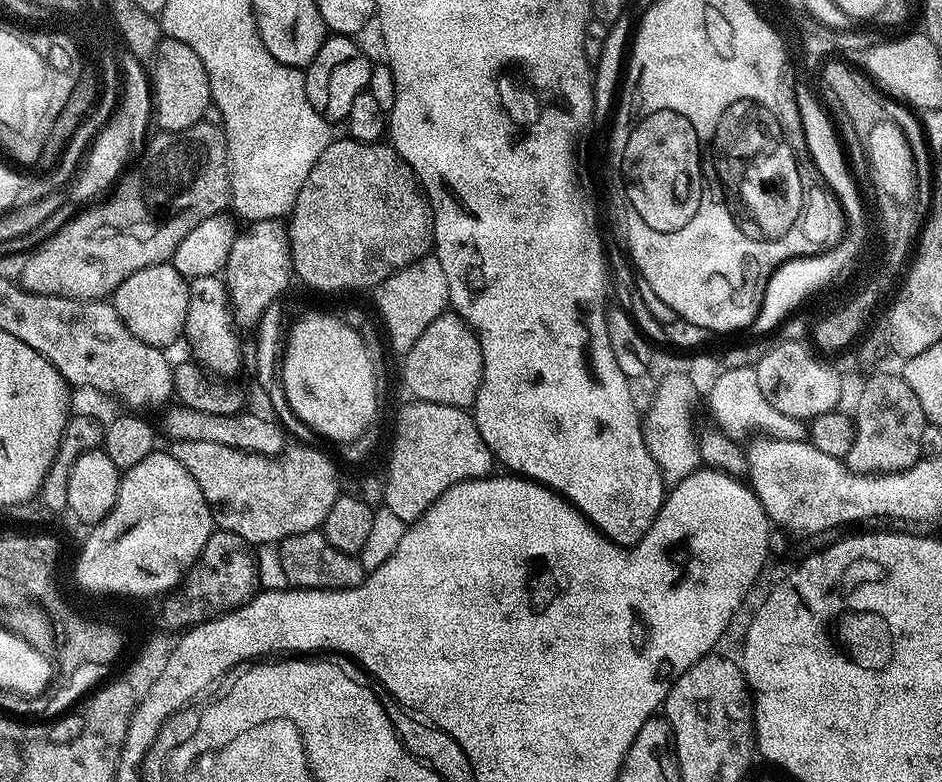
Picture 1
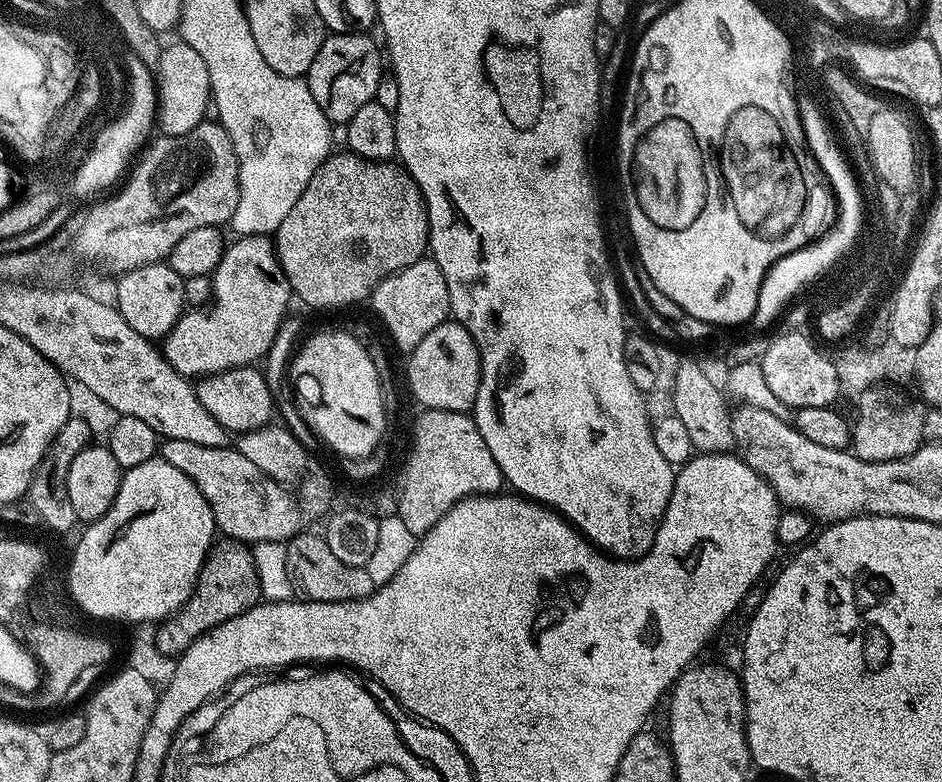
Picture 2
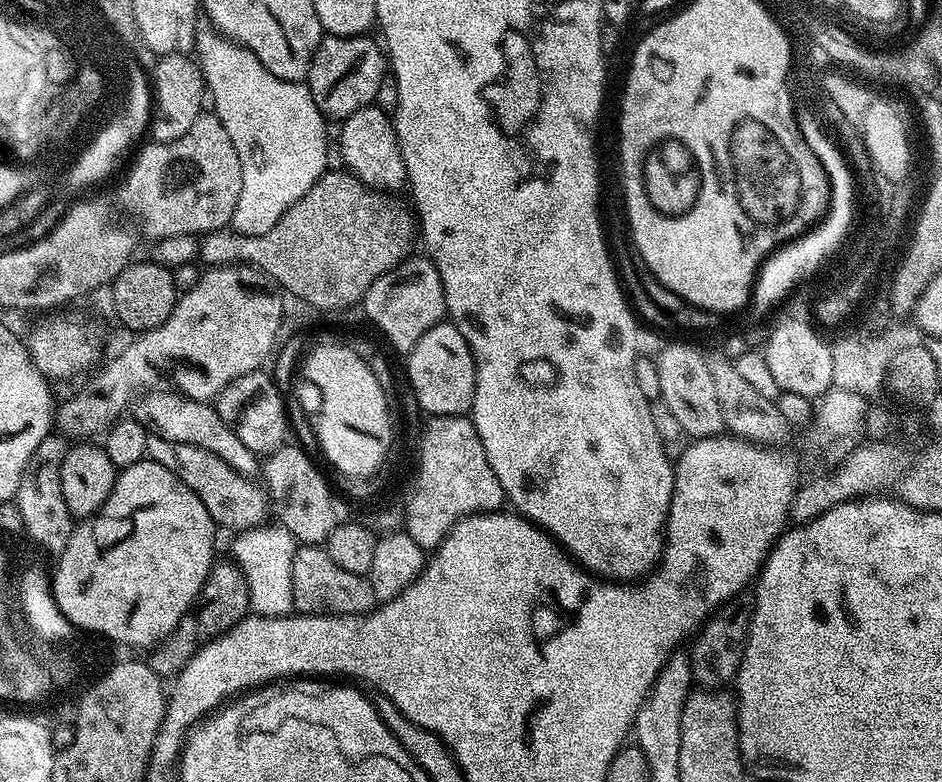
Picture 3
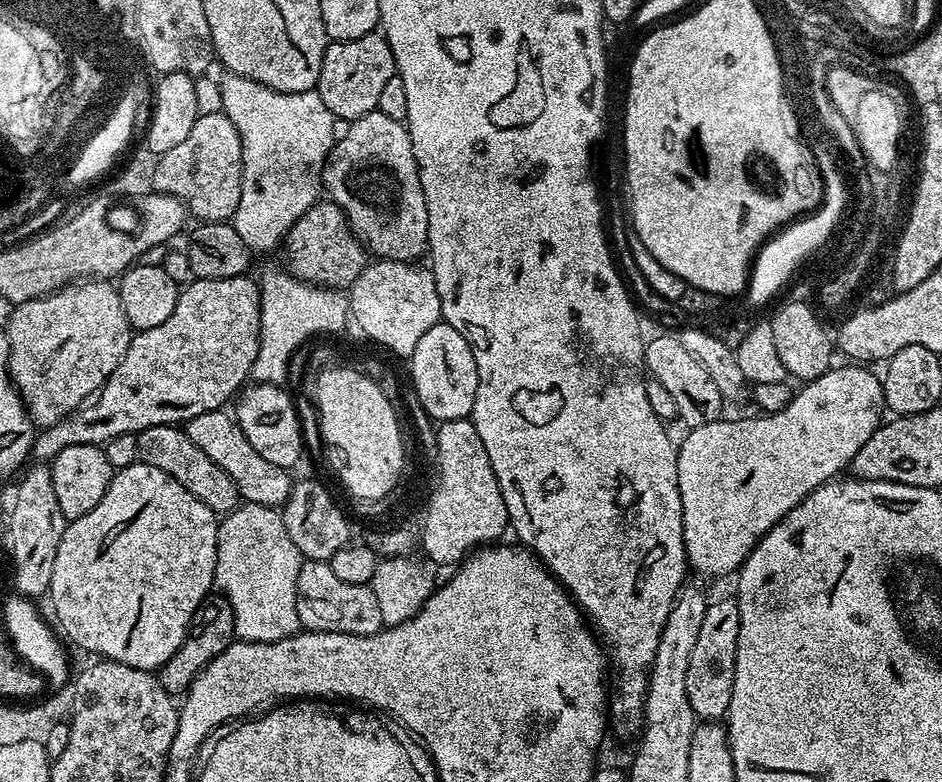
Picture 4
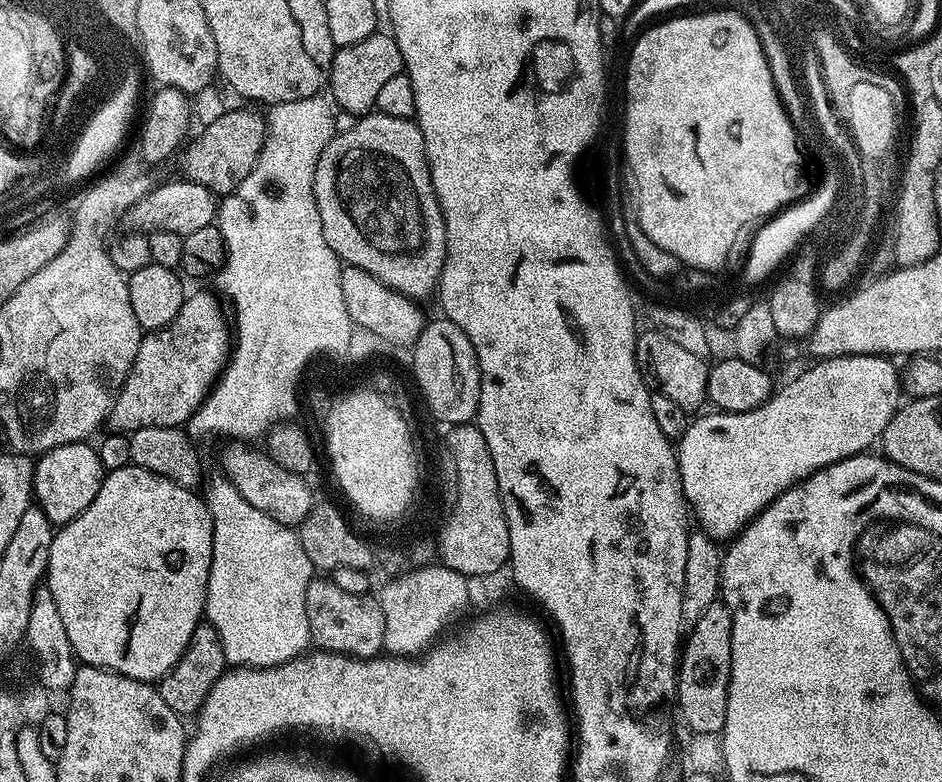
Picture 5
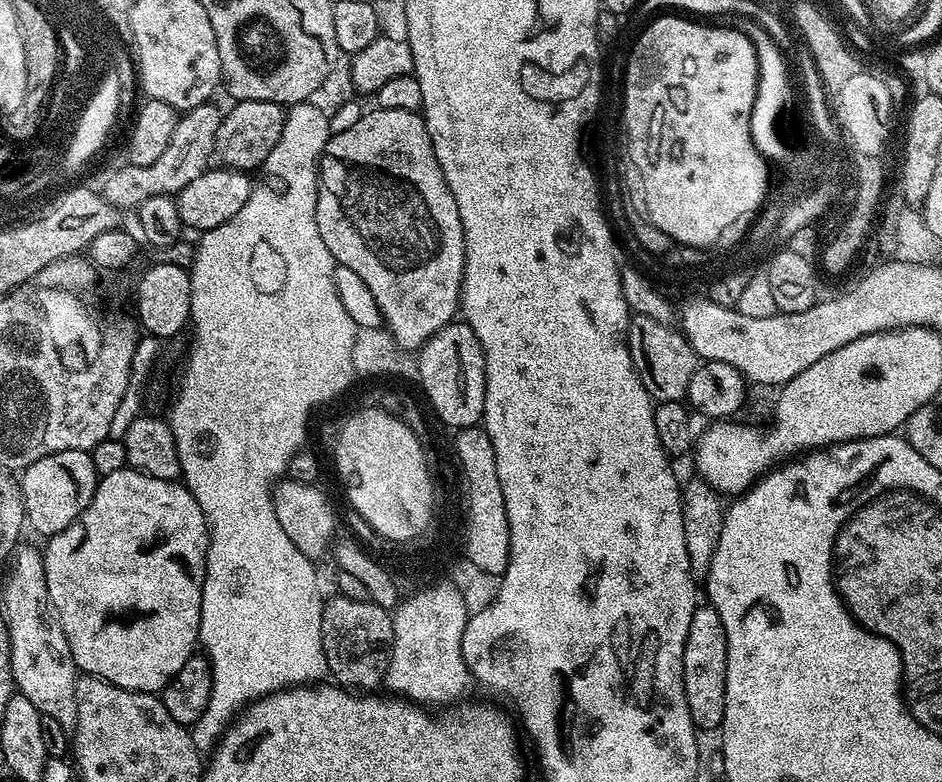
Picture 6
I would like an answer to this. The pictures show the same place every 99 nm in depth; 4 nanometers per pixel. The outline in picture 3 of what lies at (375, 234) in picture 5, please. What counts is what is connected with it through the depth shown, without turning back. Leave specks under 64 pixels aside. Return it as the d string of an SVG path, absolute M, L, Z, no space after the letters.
M369 106L350 114L339 125L340 152L344 155L347 171L353 176L385 194L396 194L405 187L408 172L404 168L404 159L400 153L400 143L396 137L393 117L381 108Z

